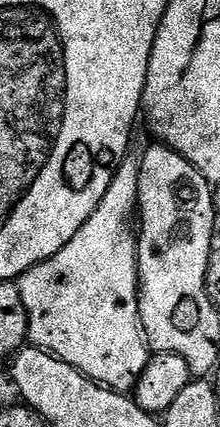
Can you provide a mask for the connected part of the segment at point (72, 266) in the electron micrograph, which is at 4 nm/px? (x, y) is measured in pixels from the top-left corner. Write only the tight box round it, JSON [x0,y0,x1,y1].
[17,162,149,393]

